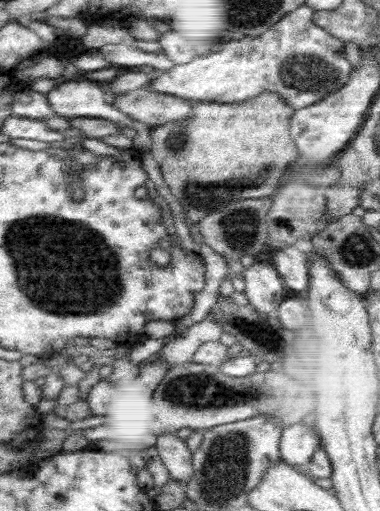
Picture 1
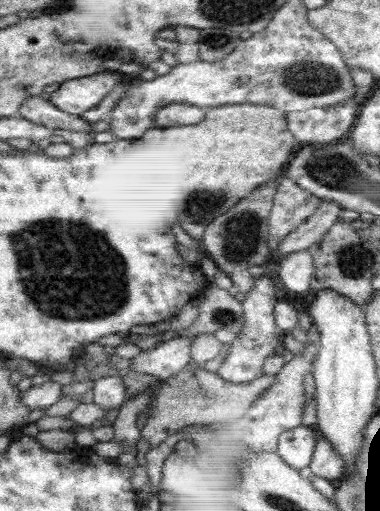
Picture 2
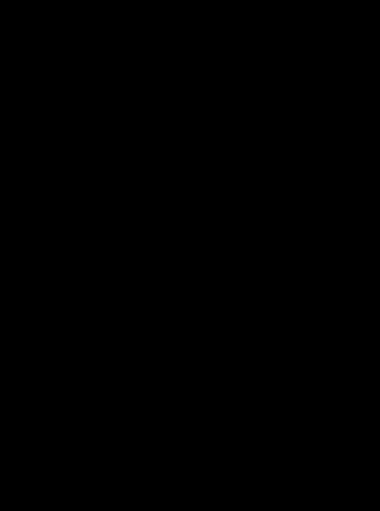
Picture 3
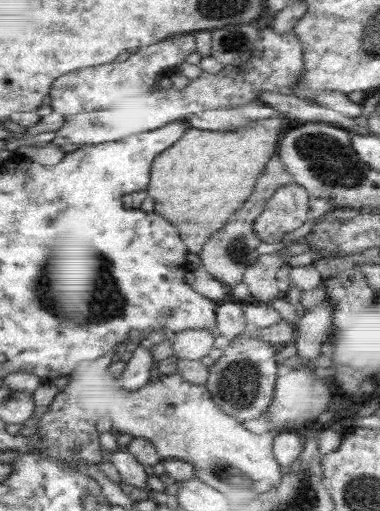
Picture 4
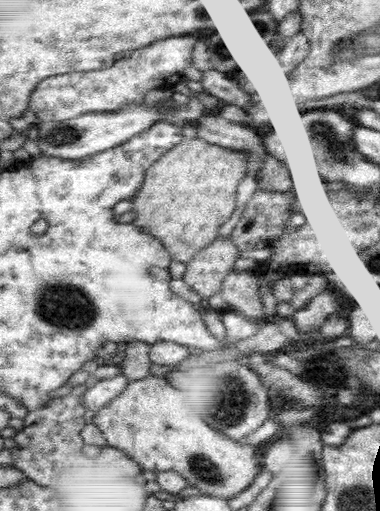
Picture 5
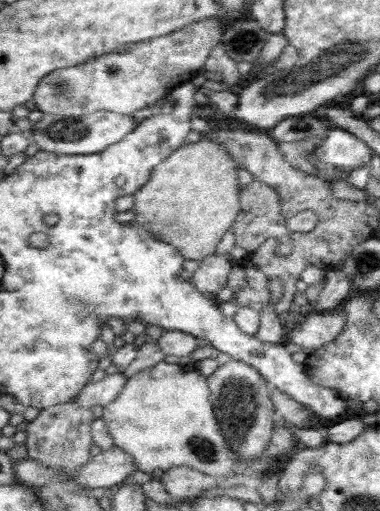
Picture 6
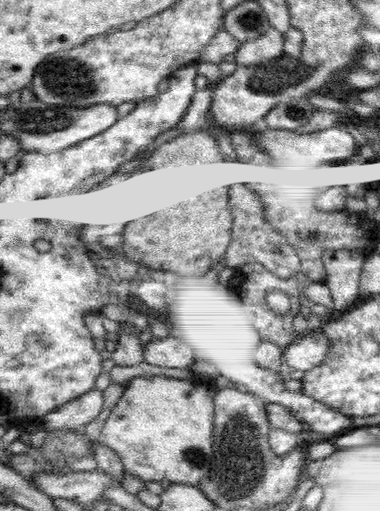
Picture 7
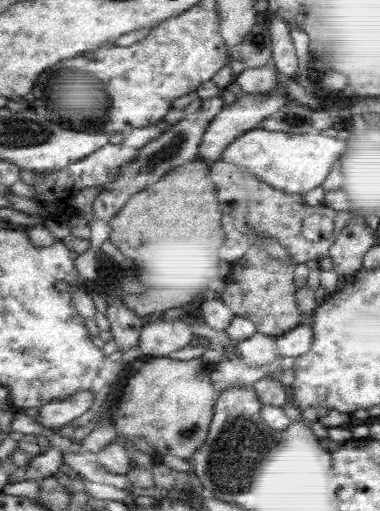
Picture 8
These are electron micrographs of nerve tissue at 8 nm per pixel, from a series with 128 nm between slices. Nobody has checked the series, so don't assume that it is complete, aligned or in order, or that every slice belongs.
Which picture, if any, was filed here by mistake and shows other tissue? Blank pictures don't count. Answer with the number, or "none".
none

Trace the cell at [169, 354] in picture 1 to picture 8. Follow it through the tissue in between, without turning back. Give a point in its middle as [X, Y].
[56, 414]

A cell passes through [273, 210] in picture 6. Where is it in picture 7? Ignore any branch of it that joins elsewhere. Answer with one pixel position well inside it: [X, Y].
[253, 237]

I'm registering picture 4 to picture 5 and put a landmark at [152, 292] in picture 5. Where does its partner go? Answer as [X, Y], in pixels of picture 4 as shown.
[168, 282]

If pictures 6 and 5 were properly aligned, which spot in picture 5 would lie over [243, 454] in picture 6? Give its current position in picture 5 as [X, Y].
[232, 461]

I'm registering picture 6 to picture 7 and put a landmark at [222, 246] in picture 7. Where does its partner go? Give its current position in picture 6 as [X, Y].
[222, 238]

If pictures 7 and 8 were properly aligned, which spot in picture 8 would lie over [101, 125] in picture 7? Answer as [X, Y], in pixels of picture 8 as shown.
[102, 142]

